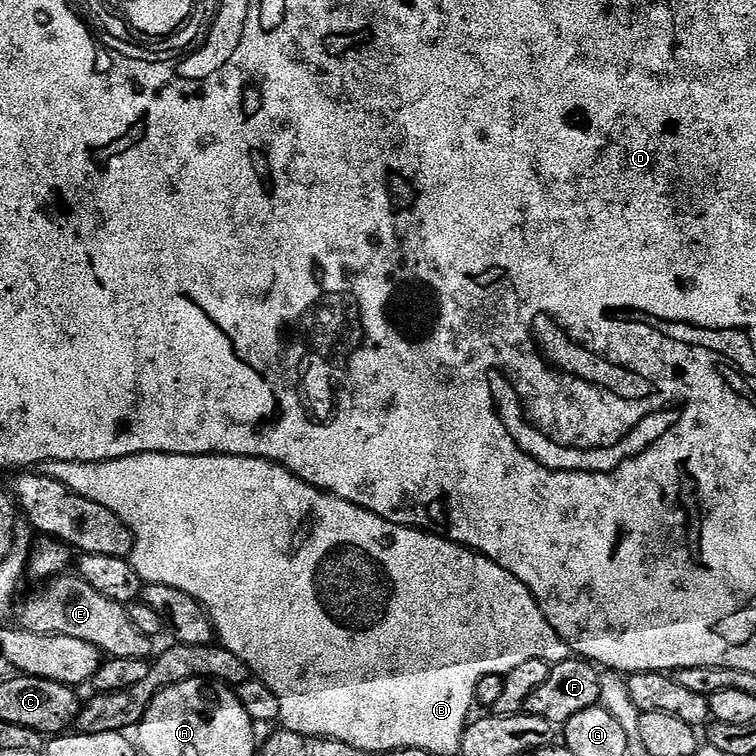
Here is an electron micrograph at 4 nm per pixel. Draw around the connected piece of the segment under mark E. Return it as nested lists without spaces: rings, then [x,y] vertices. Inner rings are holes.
[[[61,574],[55,577],[41,587],[44,589],[37,596],[30,597],[21,608],[19,605],[19,627],[34,634],[82,638],[82,642],[90,642],[90,646],[108,658],[148,660],[153,655],[152,640],[132,621],[129,609],[103,592],[94,590],[94,586],[90,586],[79,575],[72,575]]]

